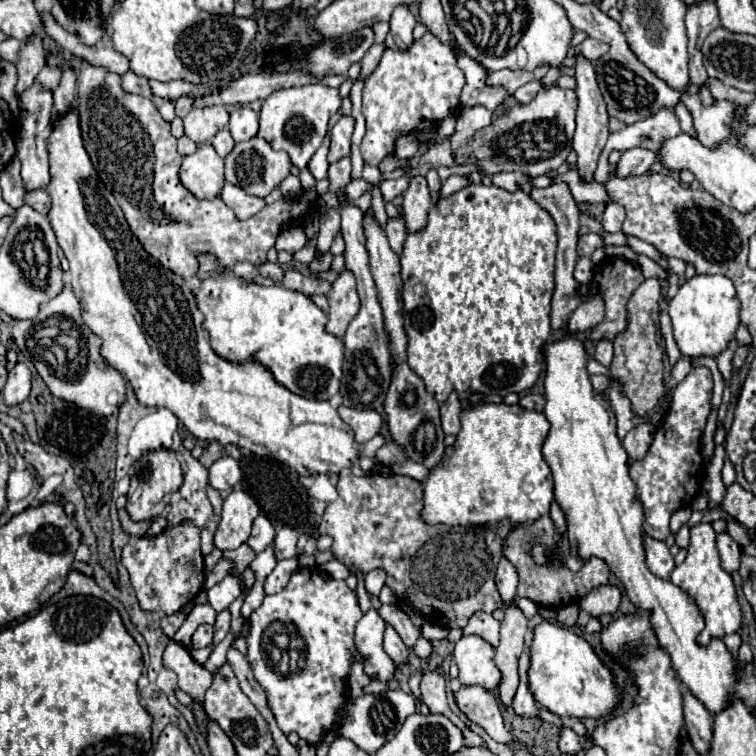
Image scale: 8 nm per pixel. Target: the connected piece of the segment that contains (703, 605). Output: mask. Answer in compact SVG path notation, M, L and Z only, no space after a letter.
M696 524L690 528L690 546L688 556L684 564L676 566L670 574L670 582L676 584L680 590L684 590L688 596L692 596L706 620L706 628L698 636L698 644L708 644L710 638L722 638L726 634L732 634L740 628L740 604L736 596L736 588L732 582L732 576L722 570L720 556L716 550L716 534L712 530L712 524Z

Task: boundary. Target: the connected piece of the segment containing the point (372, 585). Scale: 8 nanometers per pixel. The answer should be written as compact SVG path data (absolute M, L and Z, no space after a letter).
M378 568L378 570L372 570L372 572L366 574L366 590L368 590L370 594L374 594L374 596L380 594L384 582L386 582L386 572L380 570L380 568Z

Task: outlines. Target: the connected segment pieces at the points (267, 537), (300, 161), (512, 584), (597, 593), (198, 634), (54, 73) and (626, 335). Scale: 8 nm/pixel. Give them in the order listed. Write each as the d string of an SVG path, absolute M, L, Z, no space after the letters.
M258 516L254 520L254 528L252 528L252 536L248 538L248 546L254 552L262 552L272 540L274 540L274 528L270 520L266 516Z
M308 84L300 88L286 88L276 90L272 96L268 96L260 110L260 130L258 136L268 140L272 148L284 150L292 164L298 168L304 168L314 152L320 148L324 136L326 136L326 124L328 118L338 112L340 108L340 96L336 88L324 86L324 84Z
M500 558L498 568L496 568L496 586L502 596L502 600L514 600L516 596L516 586L518 586L518 572L514 564L508 558Z
M598 586L588 596L584 596L578 606L588 612L592 618L600 618L602 614L614 614L622 598L622 590L616 586Z
M202 624L192 636L192 648L206 648L208 644L212 644L212 638L214 638L214 628L208 624Z
M46 64L46 66L40 70L40 74L36 76L36 80L38 80L44 88L54 90L54 88L58 86L58 82L60 82L60 76L62 76L62 68L52 68L50 64Z
M656 278L644 280L628 302L630 312L628 328L614 340L614 360L610 366L610 376L616 382L620 382L624 396L628 396L632 404L634 416L640 418L644 418L664 394L664 364L662 364L664 348L660 342L660 320L658 320L660 300L662 300L660 282Z

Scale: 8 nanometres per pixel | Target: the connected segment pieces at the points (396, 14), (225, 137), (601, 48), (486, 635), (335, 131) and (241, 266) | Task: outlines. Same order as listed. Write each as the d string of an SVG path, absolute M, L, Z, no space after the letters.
M406 4L398 6L398 8L392 12L390 32L388 32L388 36L386 36L384 46L393 50L410 48L410 44L414 42L414 38L412 38L414 24L416 24L416 18L410 14L408 6L406 6Z
M224 128L224 130L220 130L214 138L212 138L212 142L210 142L214 148L216 148L216 152L224 158L232 148L234 148L234 138L232 138L232 134L230 134L230 130L228 128Z
M586 38L578 48L576 48L578 52L582 52L590 62L596 62L606 50L608 50L608 46L604 44L604 42L600 42L600 40L594 40L594 38Z
M476 612L470 622L464 628L464 634L476 634L480 638L484 638L488 644L492 644L496 648L498 644L498 632L500 632L500 622L492 618L492 614L486 612Z
M340 116L340 120L334 124L330 138L330 152L328 152L328 162L336 162L344 156L350 154L350 136L354 132L354 118L352 116Z
M247 261L238 262L238 264L234 266L233 272L236 274L236 276L240 276L240 278L246 278L246 280L250 280L250 278L256 274L254 266Z

